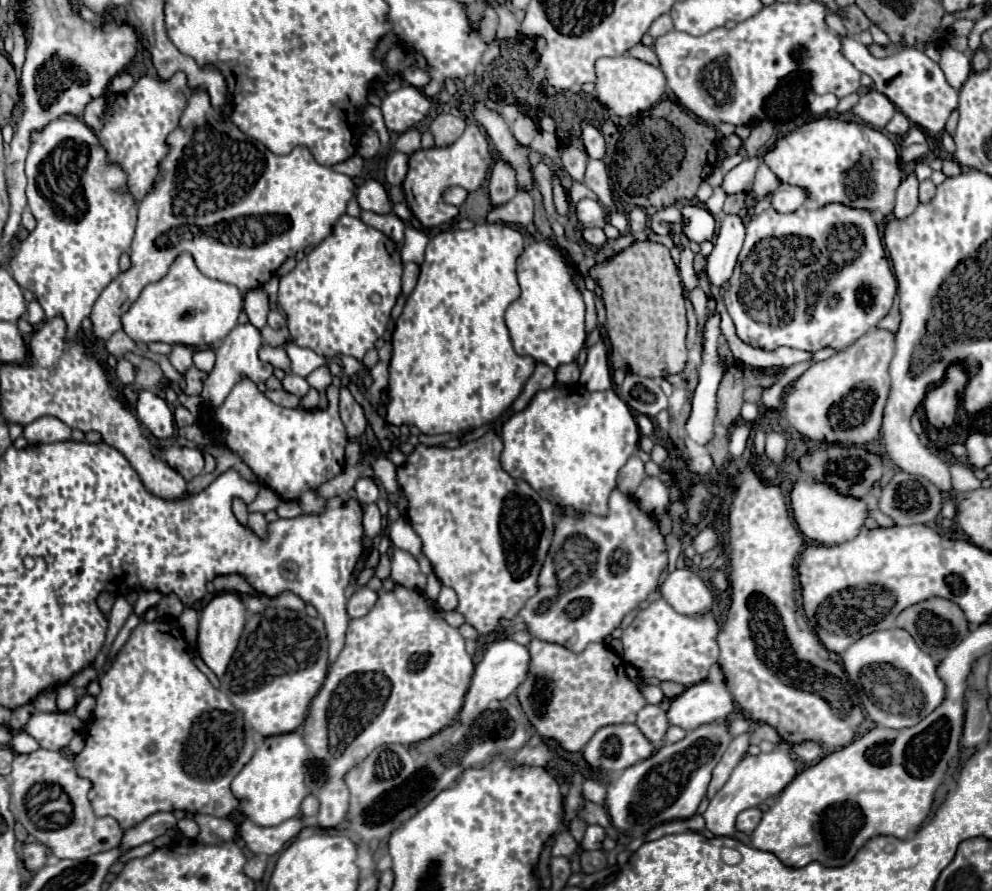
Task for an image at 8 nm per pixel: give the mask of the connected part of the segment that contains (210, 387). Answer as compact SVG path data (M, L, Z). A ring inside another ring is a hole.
M245 323L245 325L237 325L221 343L221 347L215 351L217 359L215 359L215 367L211 369L209 377L205 379L203 383L203 391L201 391L201 397L205 401L207 407L211 409L217 409L221 407L221 403L225 401L225 397L229 395L229 391L233 389L233 385L241 379L251 379L255 383L263 383L265 379L271 377L273 373L273 367L269 363L263 363L259 357L257 357L257 351L261 347L263 339L261 339L261 333L259 329L255 329L251 323Z

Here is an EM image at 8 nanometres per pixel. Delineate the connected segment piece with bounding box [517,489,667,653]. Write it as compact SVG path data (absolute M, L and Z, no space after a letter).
M613 489L609 495L609 511L605 517L581 513L577 517L561 515L555 523L549 555L541 565L537 579L537 595L529 597L517 619L525 623L525 629L541 641L569 647L573 653L581 653L589 643L603 641L633 611L641 601L657 589L659 577L667 567L665 537L657 527L657 519L647 515L633 497Z

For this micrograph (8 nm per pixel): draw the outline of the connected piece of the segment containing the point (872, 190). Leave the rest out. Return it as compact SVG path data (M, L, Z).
M831 115L811 119L809 123L779 137L775 145L763 153L763 163L779 177L781 183L805 187L809 199L819 207L825 207L825 203L841 203L845 207L879 213L883 217L889 217L893 213L893 195L903 179L897 147L885 133L869 127L867 123L843 121Z

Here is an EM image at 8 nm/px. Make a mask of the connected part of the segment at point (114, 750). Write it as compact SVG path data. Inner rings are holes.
M141 621L115 655L111 667L99 681L101 693L93 711L87 743L75 757L77 775L93 783L89 791L93 811L117 819L123 831L157 811L191 811L215 817L231 815L239 801L233 797L229 785L255 753L255 739L245 735L241 711L197 669L185 639L161 631L161 625L165 623Z

